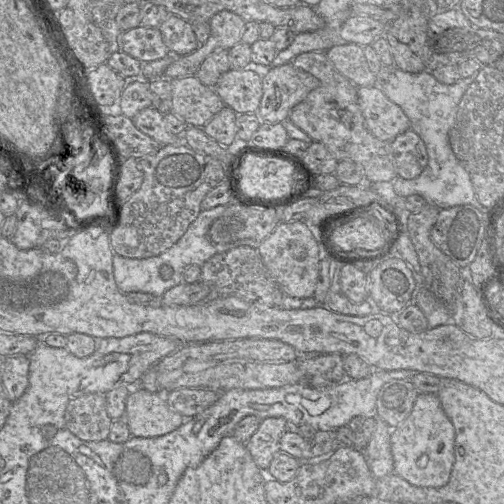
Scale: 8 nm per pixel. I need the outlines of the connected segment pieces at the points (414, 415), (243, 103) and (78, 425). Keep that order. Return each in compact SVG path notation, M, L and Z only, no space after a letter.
M420 393L410 414L392 429L390 442L394 473L408 483L418 487L440 488L449 482L455 461L455 428L437 395Z
M253 66L230 69L218 79L214 90L238 115L257 113L263 95L263 71Z
M91 393L71 399L65 411L67 428L81 440L108 439L113 420L106 410L105 394Z

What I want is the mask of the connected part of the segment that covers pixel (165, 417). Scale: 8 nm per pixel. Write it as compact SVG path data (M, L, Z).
M136 386L127 398L125 422L132 436L162 436L180 427L185 420L170 407L164 393L151 393Z

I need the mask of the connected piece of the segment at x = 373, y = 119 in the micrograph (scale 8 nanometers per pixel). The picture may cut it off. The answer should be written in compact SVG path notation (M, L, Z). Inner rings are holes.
M379 86L358 87L358 103L366 128L379 140L391 142L411 129L409 118Z

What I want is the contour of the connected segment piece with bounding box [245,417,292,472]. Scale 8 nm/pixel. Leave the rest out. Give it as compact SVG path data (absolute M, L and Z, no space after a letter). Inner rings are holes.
M283 417L265 418L245 444L262 471L267 471L275 455L280 452L280 439L290 428L292 428L290 423Z

